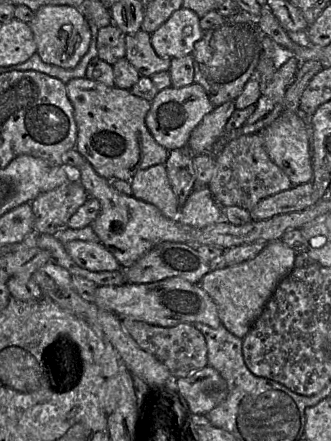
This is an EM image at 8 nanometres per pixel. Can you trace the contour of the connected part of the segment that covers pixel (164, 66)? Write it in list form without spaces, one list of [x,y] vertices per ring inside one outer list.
[[[139,30],[125,39],[125,58],[137,69],[140,76],[148,76],[169,71],[171,58],[162,58],[154,51],[150,34]]]

